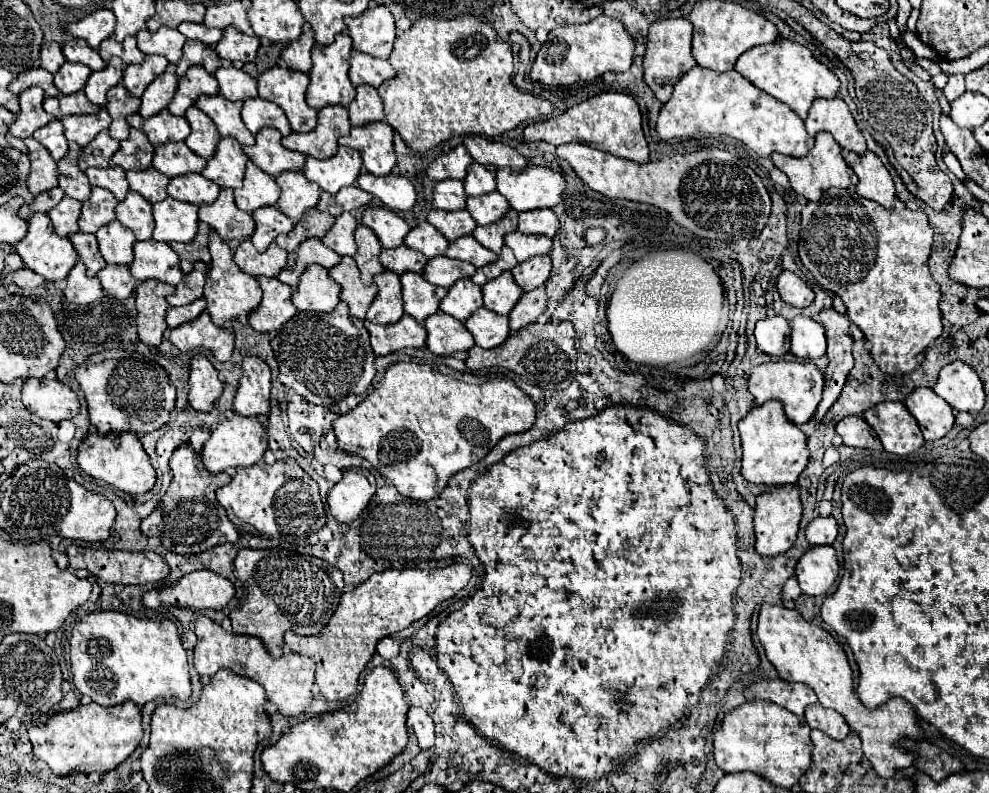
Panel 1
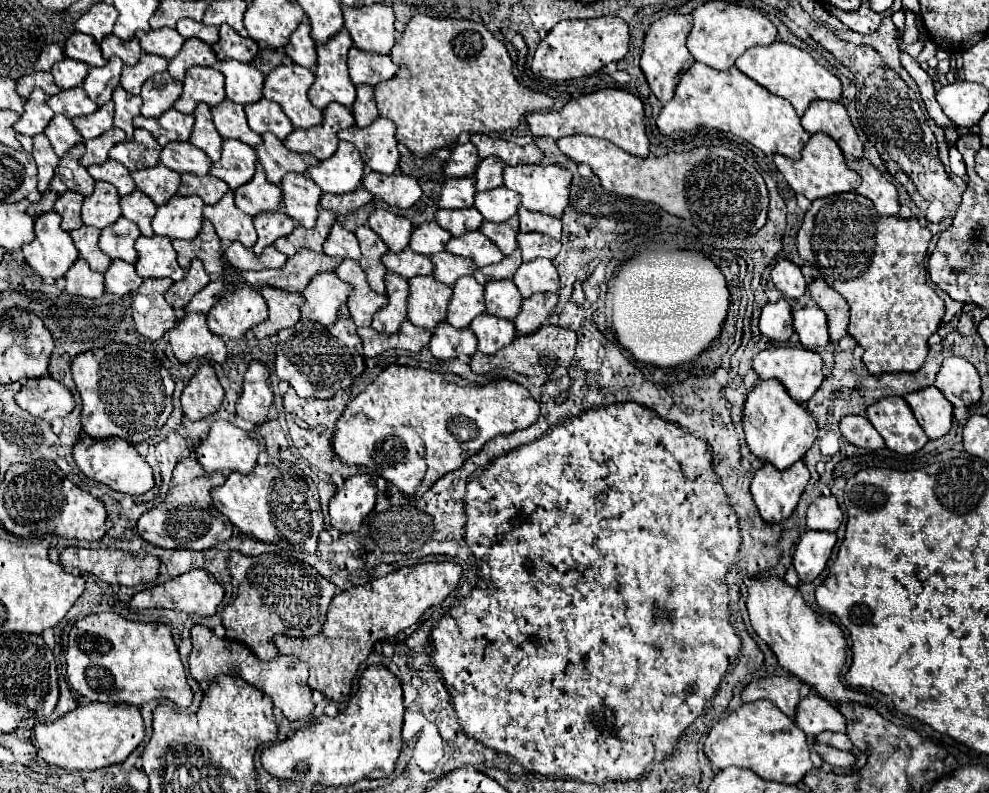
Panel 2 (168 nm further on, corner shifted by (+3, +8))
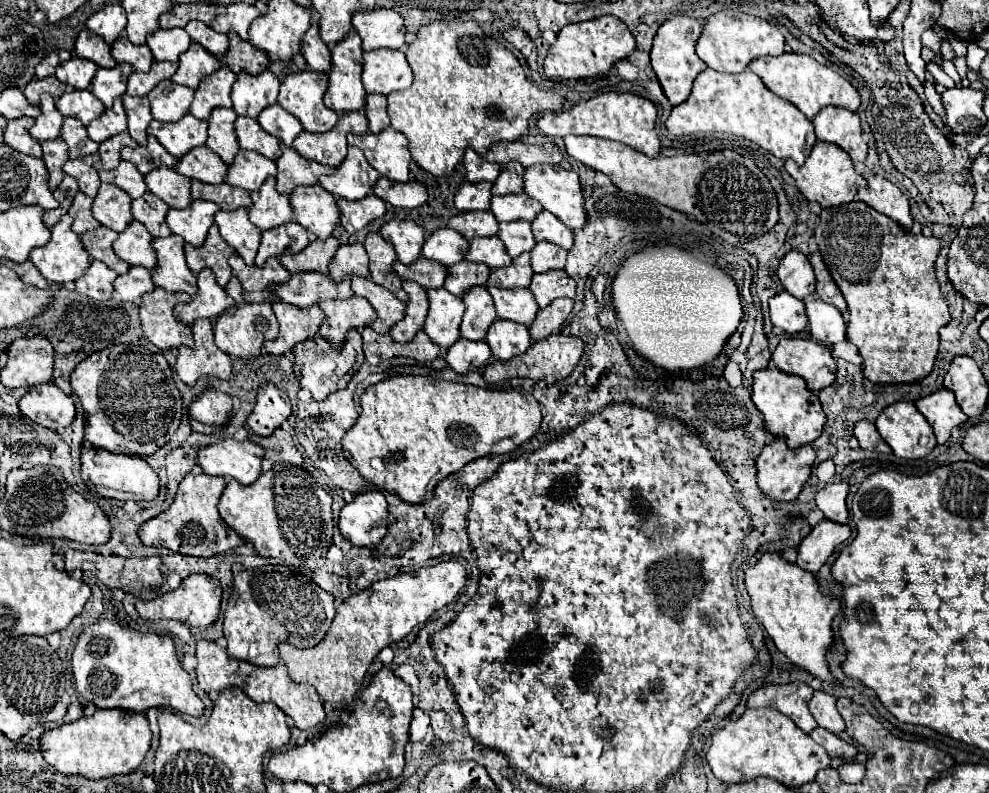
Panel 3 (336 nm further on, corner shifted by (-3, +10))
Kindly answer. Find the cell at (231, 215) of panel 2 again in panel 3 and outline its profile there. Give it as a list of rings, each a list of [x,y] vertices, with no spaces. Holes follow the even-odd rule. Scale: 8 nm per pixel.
[[[218,211],[216,213],[216,225],[220,227],[220,235],[224,241],[236,249],[236,253],[244,259],[246,265],[254,265],[254,257],[258,253],[260,237],[262,233],[252,227],[248,219],[248,211]]]

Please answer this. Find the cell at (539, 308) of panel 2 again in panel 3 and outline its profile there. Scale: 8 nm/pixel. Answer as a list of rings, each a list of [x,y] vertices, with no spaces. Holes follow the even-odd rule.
[[[556,299],[548,305],[548,309],[540,309],[536,323],[532,323],[530,327],[532,339],[540,341],[552,333],[560,333],[562,325],[568,321],[572,305],[574,305],[572,299]]]

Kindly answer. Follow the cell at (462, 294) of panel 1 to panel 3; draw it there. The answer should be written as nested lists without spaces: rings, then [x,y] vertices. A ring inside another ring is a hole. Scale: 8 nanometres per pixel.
[[[476,287],[468,291],[468,295],[462,295],[462,301],[466,305],[466,311],[460,323],[460,337],[468,341],[484,341],[486,331],[498,319],[488,289]]]

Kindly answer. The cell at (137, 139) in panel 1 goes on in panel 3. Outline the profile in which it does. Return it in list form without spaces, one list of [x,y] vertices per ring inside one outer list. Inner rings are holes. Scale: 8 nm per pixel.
[[[152,135],[148,137],[146,147],[136,147],[136,149],[126,147],[122,151],[122,159],[134,163],[142,175],[146,175],[158,167],[174,167],[178,161],[176,157],[168,155],[168,151],[164,151],[164,147]]]

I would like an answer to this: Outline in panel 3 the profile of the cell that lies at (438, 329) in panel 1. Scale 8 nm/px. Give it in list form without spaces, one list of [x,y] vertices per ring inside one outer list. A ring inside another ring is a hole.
[[[458,339],[452,349],[446,353],[446,363],[456,371],[458,375],[486,367],[490,363],[490,347],[484,341],[468,341],[468,339]]]

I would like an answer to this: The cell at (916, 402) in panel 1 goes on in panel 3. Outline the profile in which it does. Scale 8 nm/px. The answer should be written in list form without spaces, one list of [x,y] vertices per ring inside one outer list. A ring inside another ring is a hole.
[[[940,389],[932,395],[926,395],[924,399],[918,399],[916,407],[932,425],[938,445],[944,445],[950,439],[952,429],[962,427],[968,421],[948,389]]]

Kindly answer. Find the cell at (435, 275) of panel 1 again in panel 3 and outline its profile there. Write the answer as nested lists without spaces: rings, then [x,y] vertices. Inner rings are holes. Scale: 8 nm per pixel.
[[[460,261],[452,267],[448,267],[448,279],[444,283],[444,289],[448,289],[452,295],[462,297],[472,287],[484,287],[488,283],[490,267],[484,267],[484,263],[470,263]]]

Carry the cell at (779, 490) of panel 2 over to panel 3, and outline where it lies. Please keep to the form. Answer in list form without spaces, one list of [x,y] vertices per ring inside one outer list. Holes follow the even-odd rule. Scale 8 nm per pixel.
[[[774,437],[774,441],[762,449],[762,453],[760,453],[758,461],[756,461],[760,489],[764,493],[768,493],[776,501],[792,501],[792,499],[796,499],[802,485],[810,477],[810,467],[814,463],[814,459],[816,459],[816,453],[814,453],[812,445],[790,449],[784,443],[784,437]]]

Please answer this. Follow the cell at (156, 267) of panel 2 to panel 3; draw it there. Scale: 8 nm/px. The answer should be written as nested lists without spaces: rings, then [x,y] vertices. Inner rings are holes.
[[[170,235],[164,239],[154,239],[152,247],[158,255],[158,265],[152,269],[152,279],[156,287],[168,293],[188,293],[196,295],[196,277],[186,265],[184,239],[180,235]]]

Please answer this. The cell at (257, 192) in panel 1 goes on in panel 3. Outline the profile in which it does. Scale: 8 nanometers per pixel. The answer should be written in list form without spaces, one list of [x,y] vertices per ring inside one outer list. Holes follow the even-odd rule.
[[[266,179],[266,183],[256,191],[250,193],[252,207],[248,209],[250,221],[260,229],[268,231],[278,225],[284,225],[292,219],[292,207],[290,199],[286,195],[280,195],[276,191],[276,179]]]

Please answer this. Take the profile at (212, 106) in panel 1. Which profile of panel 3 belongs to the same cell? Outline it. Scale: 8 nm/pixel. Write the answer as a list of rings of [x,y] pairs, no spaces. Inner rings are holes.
[[[240,119],[236,121],[236,135],[240,141],[242,149],[250,149],[256,151],[272,161],[276,161],[282,155],[282,147],[280,147],[280,139],[268,135],[258,121],[254,119]]]

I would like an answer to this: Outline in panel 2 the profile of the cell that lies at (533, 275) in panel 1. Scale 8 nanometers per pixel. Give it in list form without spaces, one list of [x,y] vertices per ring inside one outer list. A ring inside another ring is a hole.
[[[542,257],[522,263],[518,271],[514,273],[512,281],[516,283],[522,297],[530,297],[534,293],[544,293],[544,291],[558,293],[560,289],[560,279],[552,261],[542,259]]]

